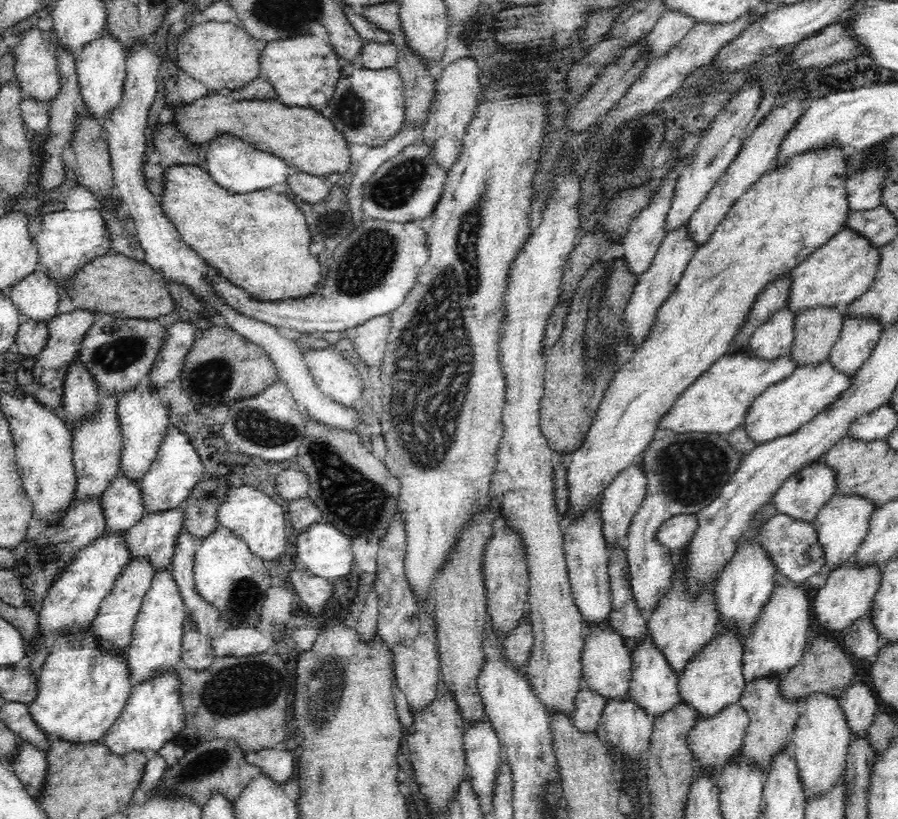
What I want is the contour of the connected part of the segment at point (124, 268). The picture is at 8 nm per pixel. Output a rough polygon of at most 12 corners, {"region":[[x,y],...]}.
{"region":[[108,251],[68,298],[92,314],[154,320],[178,307],[163,275]]}

